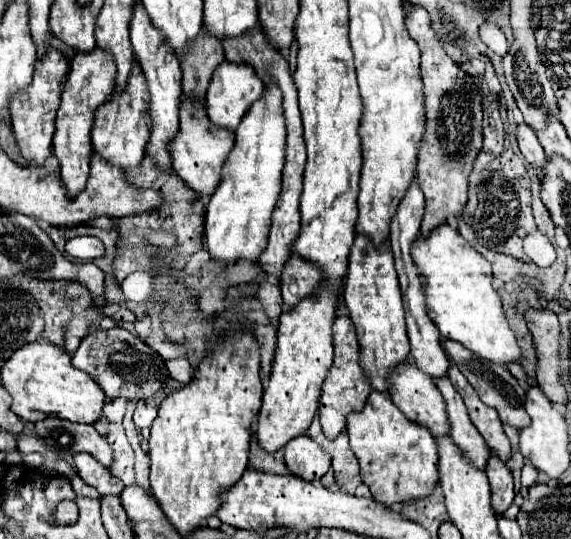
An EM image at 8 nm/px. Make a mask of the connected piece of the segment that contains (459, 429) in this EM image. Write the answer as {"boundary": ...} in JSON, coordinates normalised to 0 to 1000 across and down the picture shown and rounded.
{"boundary":[[[783,698],[762,701],[762,716],[769,720],[769,727],[776,731],[776,742],[783,750],[783,779],[786,779],[786,794],[790,794],[786,805],[790,805],[793,820],[814,839],[814,846],[821,846],[821,853],[828,853],[828,861],[835,861],[835,868],[849,872],[849,861],[856,850],[856,831],[853,831],[846,809],[835,801],[835,794],[828,794],[804,727],[793,720],[793,712],[786,709]]]}

